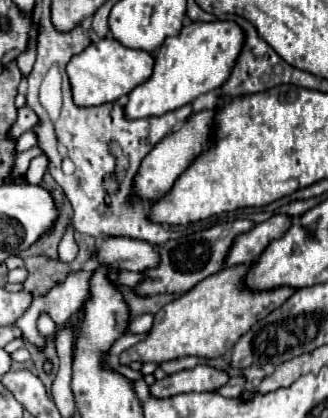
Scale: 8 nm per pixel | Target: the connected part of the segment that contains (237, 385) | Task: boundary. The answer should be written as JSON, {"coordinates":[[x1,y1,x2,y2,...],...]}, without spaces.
{"coordinates":[[237,376,237,378,229,378,229,382,225,386,221,386,219,390,215,390,215,392,225,396,225,398,237,398,237,396,241,396,243,388,245,388,245,378]]}

